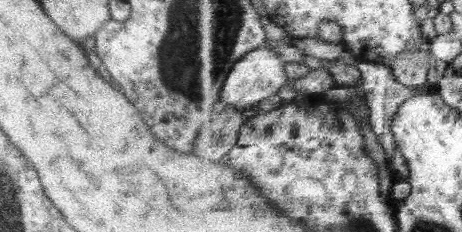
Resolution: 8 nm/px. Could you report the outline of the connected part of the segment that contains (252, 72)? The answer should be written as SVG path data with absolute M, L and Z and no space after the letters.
M267 41L260 48L252 50L234 64L226 84L221 92L221 102L236 108L238 111L257 107L262 100L274 95L286 95L289 75L286 72L286 60L274 46Z

